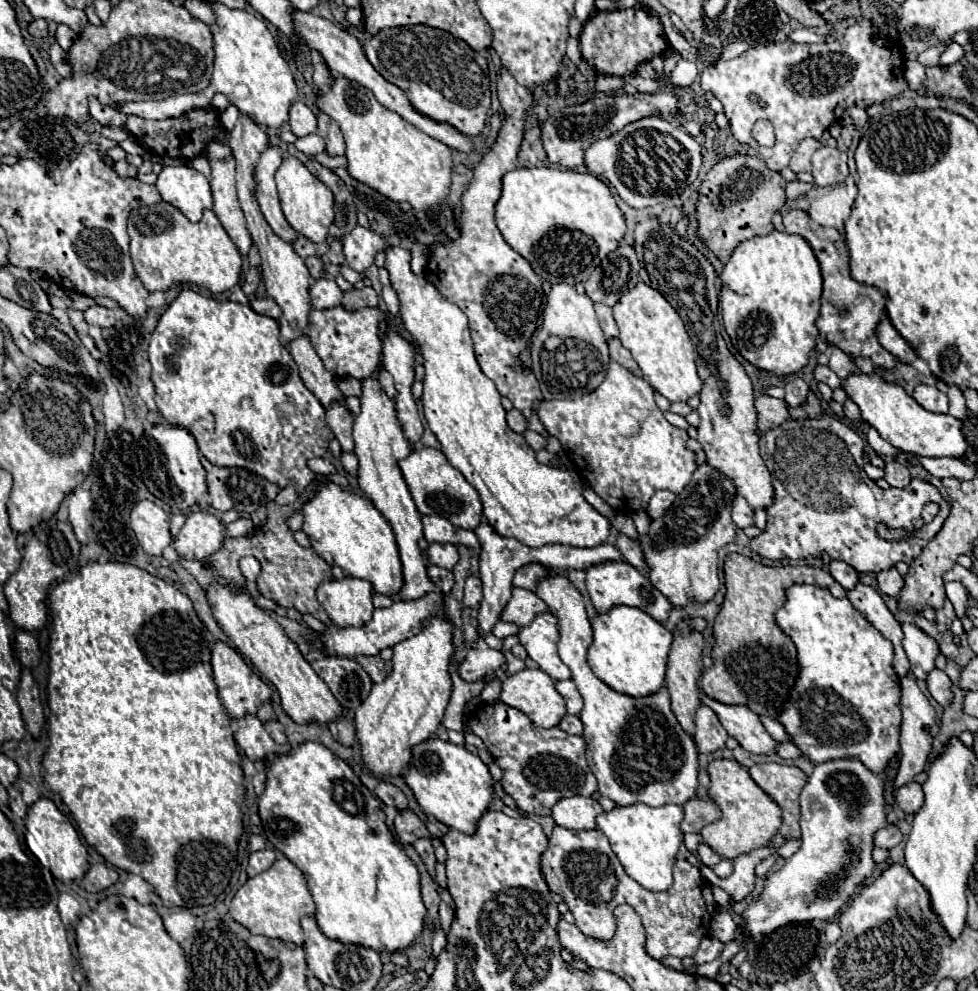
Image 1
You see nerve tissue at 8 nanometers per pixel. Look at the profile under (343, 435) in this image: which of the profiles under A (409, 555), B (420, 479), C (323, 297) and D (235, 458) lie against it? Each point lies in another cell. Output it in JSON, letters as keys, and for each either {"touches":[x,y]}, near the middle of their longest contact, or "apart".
{"A":{"touches":[352,435]},"B":"apart","C":"apart","D":{"touches":[328,424]}}

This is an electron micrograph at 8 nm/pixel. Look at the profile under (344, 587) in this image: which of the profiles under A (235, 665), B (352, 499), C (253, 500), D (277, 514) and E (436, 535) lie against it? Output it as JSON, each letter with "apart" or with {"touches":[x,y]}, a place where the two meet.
{"A":"apart","B":{"touches":[363,580]},"C":"apart","D":{"touches":[319,601]},"E":"apart"}

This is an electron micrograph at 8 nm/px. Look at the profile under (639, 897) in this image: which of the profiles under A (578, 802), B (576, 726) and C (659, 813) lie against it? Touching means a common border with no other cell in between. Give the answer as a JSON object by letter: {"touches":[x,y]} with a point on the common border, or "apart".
{"A":{"touches":[574,830]},"B":"apart","C":{"touches":[625,870]}}

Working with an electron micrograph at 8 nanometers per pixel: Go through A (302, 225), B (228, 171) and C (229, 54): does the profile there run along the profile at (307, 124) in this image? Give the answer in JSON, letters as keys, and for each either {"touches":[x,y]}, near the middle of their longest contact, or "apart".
{"A":"apart","B":"apart","C":{"touches":[289,111]}}

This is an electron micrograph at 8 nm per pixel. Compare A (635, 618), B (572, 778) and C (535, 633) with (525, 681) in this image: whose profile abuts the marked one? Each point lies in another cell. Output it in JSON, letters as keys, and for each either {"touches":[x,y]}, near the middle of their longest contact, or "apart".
{"A":"apart","B":{"touches":[527,716]},"C":{"touches":[547,674]}}

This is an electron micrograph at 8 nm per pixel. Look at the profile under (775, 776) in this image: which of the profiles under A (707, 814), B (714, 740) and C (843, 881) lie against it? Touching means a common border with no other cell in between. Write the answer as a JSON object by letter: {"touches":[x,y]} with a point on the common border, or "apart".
{"A":"apart","B":"apart","C":{"touches":[800,807]}}

